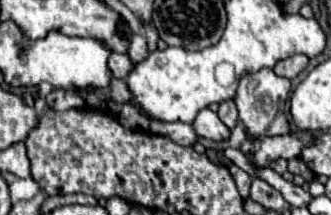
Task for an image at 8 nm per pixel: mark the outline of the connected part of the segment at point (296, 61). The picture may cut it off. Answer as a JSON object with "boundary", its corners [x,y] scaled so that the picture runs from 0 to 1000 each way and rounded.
{"boundary":[[[882,256],[882,265],[834,293],[828,340],[846,358],[864,358],[864,367],[888,367],[894,349],[906,349],[924,321],[924,302],[931,302],[924,256]]]}

